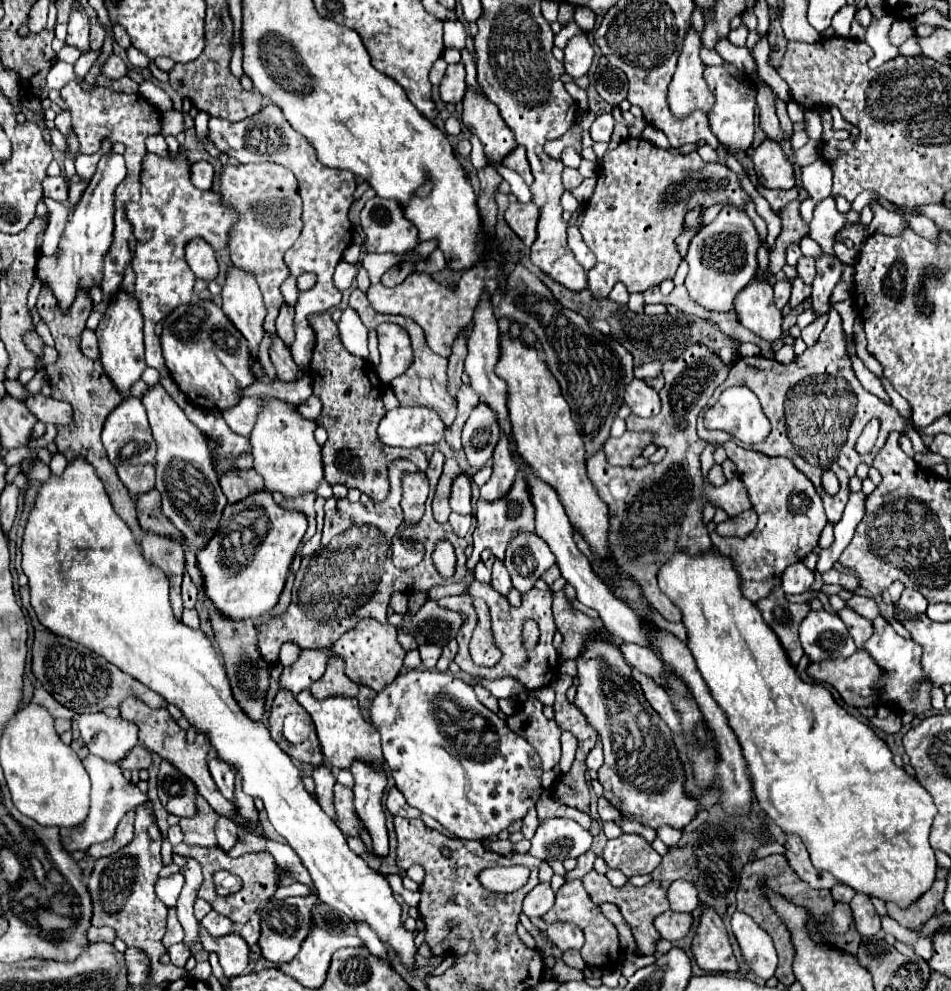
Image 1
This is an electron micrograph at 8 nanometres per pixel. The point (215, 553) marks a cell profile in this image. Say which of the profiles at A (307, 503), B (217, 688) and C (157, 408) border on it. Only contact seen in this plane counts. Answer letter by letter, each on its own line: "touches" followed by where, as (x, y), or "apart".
A: touches (301, 512)
B: apart
C: touches (216, 532)

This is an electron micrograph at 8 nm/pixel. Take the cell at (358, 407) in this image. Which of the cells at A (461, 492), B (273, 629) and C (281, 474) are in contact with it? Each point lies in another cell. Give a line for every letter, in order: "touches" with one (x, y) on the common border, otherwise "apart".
A: apart
B: touches (387, 475)
C: touches (322, 463)

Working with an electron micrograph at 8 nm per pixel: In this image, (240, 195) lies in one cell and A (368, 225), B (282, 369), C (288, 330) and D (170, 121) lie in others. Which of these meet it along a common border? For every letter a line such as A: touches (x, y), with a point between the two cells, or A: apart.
A: apart
B: touches (270, 357)
C: touches (276, 318)
D: apart

